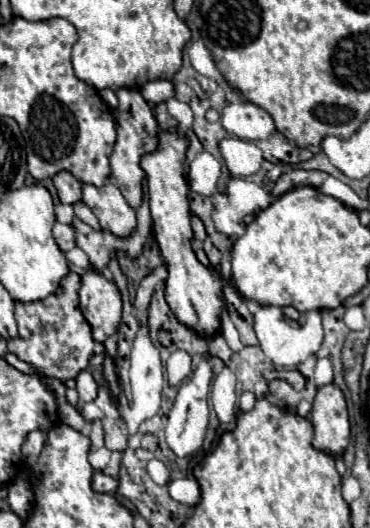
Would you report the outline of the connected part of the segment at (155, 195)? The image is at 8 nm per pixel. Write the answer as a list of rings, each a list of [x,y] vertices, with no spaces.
[[[159,132],[157,152],[143,156],[141,166],[149,180],[149,202],[155,238],[169,272],[165,280],[165,300],[183,326],[209,340],[221,328],[221,314],[225,308],[225,278],[219,272],[203,266],[193,250],[193,230],[189,224],[189,186],[183,176],[185,150],[185,136],[181,136],[179,132]]]

